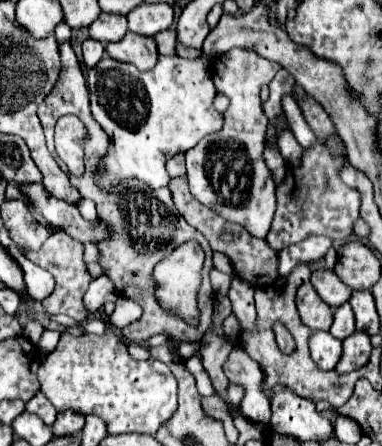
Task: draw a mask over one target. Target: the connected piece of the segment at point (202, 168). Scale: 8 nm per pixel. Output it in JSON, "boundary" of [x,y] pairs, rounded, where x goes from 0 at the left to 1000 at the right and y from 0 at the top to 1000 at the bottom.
{"boundary":[[[607,108],[571,126],[555,179],[565,202],[602,220],[602,242],[586,251],[586,287],[487,341],[487,381],[503,435],[581,489],[649,511],[670,534],[702,525],[723,466],[723,417],[686,354],[702,265],[681,233],[681,197],[707,188],[728,157],[728,139],[696,135],[654,108]]]}

